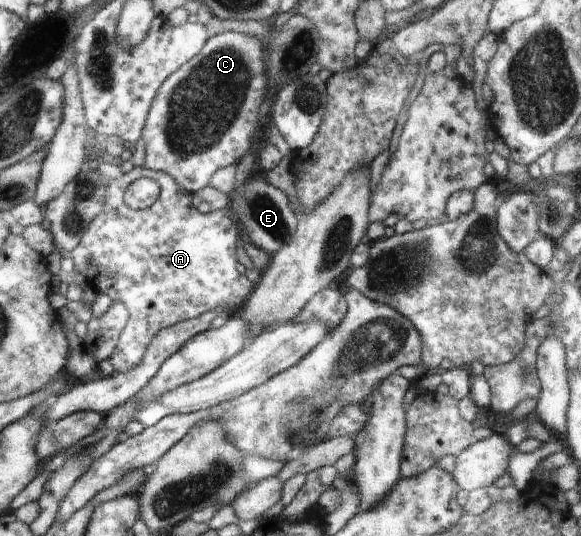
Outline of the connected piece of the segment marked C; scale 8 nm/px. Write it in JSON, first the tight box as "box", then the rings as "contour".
{"box":[142,32,267,193],"contour":[[[237,32],[210,35],[203,49],[169,75],[156,92],[150,106],[142,138],[145,142],[143,167],[171,175],[171,178],[187,193],[193,193],[209,185],[209,180],[219,168],[235,165],[250,151],[252,140],[259,127],[260,108],[267,91],[265,77],[265,51],[263,41]]]}

